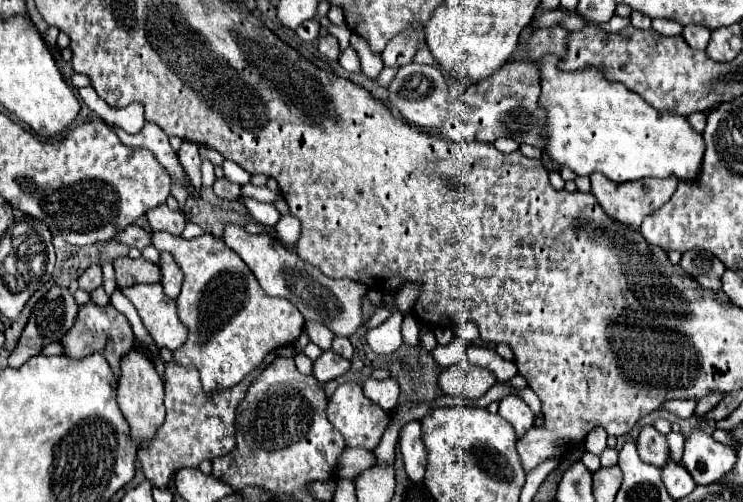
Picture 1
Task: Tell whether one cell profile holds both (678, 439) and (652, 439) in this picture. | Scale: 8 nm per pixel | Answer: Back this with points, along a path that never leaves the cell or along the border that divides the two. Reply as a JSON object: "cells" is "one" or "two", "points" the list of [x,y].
{"cells":"two","points":[[665,435],[671,455]]}

